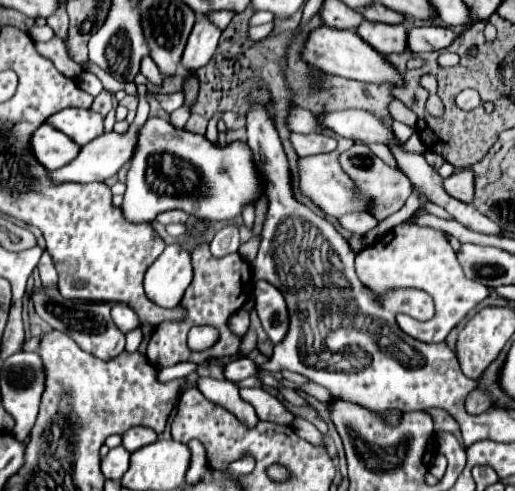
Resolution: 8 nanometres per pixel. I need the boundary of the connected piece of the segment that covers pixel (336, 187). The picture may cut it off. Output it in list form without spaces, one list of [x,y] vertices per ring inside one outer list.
[[[339,139],[339,147],[333,153],[321,153],[321,155],[311,155],[311,157],[303,157],[297,159],[297,187],[299,191],[311,201],[315,203],[315,207],[329,217],[339,217],[351,211],[361,211],[359,203],[351,203],[351,179],[347,179],[347,175],[343,175],[343,169],[337,163],[337,155],[339,151],[345,151],[347,147],[351,147],[353,141],[347,139]]]

